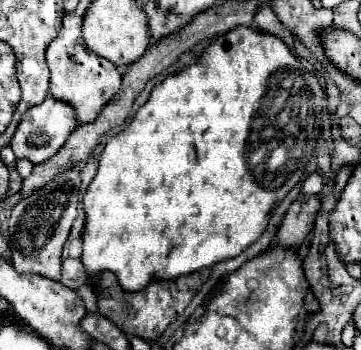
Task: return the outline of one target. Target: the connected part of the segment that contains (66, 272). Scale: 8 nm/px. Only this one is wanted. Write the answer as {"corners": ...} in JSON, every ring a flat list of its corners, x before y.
{"corners":[[65,259,63,261,63,277,61,277,61,281,69,289,77,289,83,283,87,283,87,275,85,275,85,267,83,267,81,259]]}

